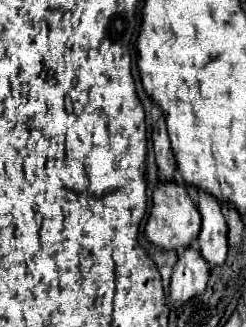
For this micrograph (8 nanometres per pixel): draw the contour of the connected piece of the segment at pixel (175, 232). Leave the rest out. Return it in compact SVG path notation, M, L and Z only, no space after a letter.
M166 182L160 184L152 194L152 210L146 222L146 240L152 246L158 246L162 250L178 250L178 248L190 248L200 232L200 212L196 204L192 202L188 190L184 184L178 182Z

